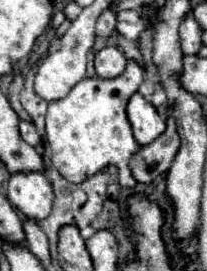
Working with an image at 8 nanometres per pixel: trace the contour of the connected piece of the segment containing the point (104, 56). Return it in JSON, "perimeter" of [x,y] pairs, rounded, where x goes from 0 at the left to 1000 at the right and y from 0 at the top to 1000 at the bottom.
{"perimeter":[[[507,173],[459,210],[459,262],[498,292],[546,292],[604,262],[614,218],[565,173]]]}

